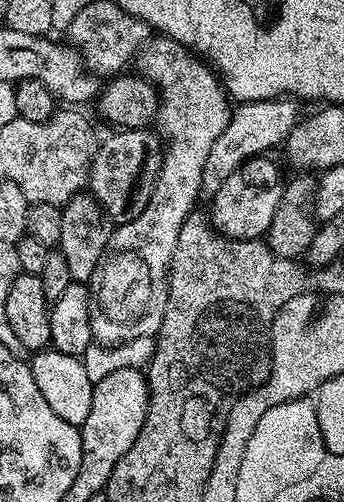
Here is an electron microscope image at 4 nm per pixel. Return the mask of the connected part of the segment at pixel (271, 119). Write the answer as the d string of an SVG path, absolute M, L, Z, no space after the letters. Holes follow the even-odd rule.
M291 97L267 98L261 102L246 102L237 105L232 112L230 124L214 140L210 148L210 156L206 156L206 164L202 172L202 190L205 195L211 196L222 188L222 180L234 172L246 160L257 156L267 155L272 149L279 147L288 139L288 133L296 127L298 113L297 103ZM293 102L293 103L292 103Z

